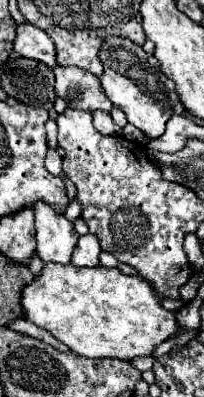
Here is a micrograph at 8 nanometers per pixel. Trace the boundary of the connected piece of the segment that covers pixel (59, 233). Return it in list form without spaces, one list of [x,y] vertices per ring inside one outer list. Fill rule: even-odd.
[[[38,200],[34,204],[36,212],[36,252],[42,260],[68,264],[78,234],[74,222],[70,222],[52,204]]]

